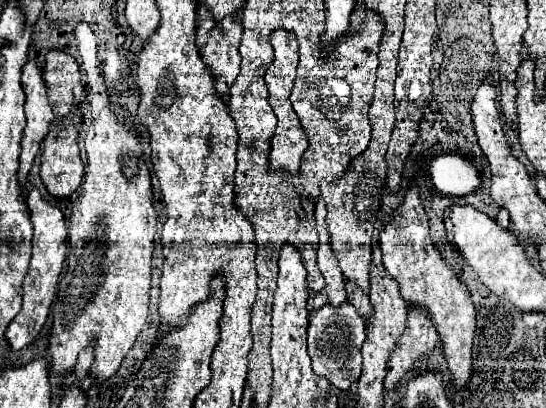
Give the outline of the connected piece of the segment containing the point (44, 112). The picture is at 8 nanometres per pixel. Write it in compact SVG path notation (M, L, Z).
M29 60L23 66L23 90L25 90L25 114L27 114L27 126L23 130L21 140L21 156L19 156L19 180L21 186L27 182L27 174L33 166L33 160L39 152L41 140L49 132L49 124L53 122L53 112L47 100L47 88L41 76L41 70L35 66L33 60Z

